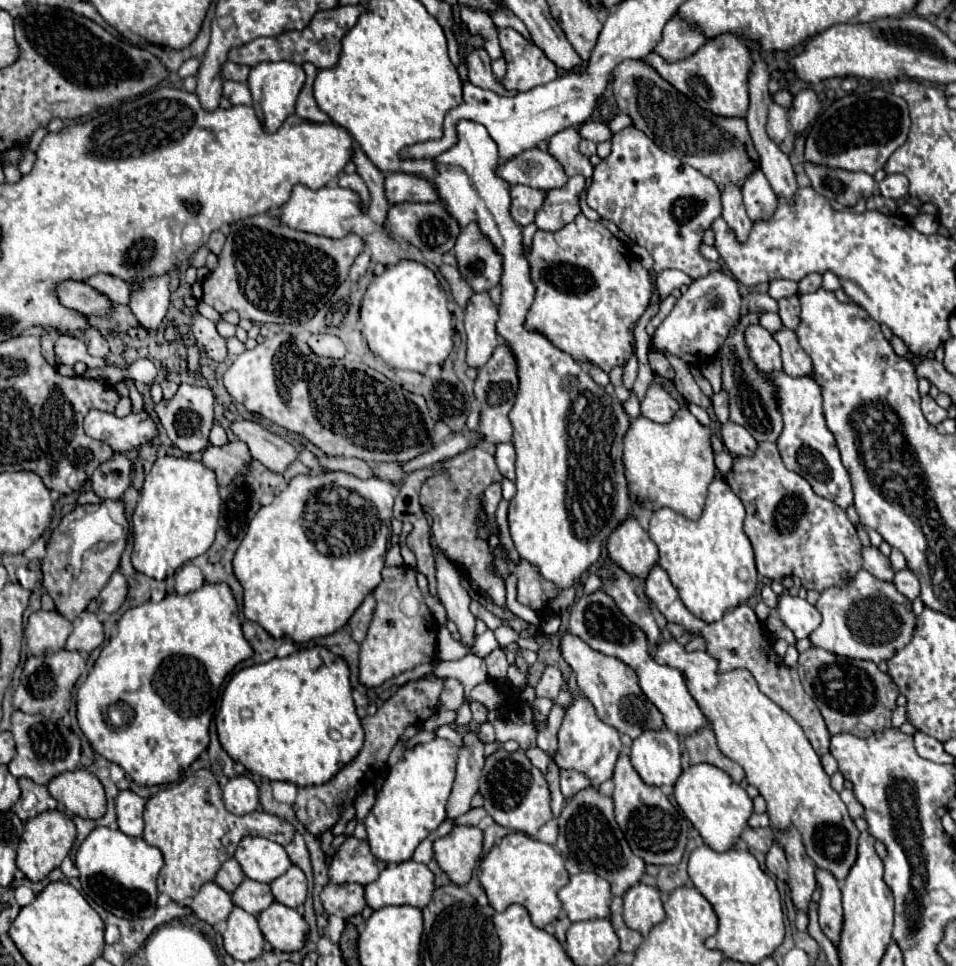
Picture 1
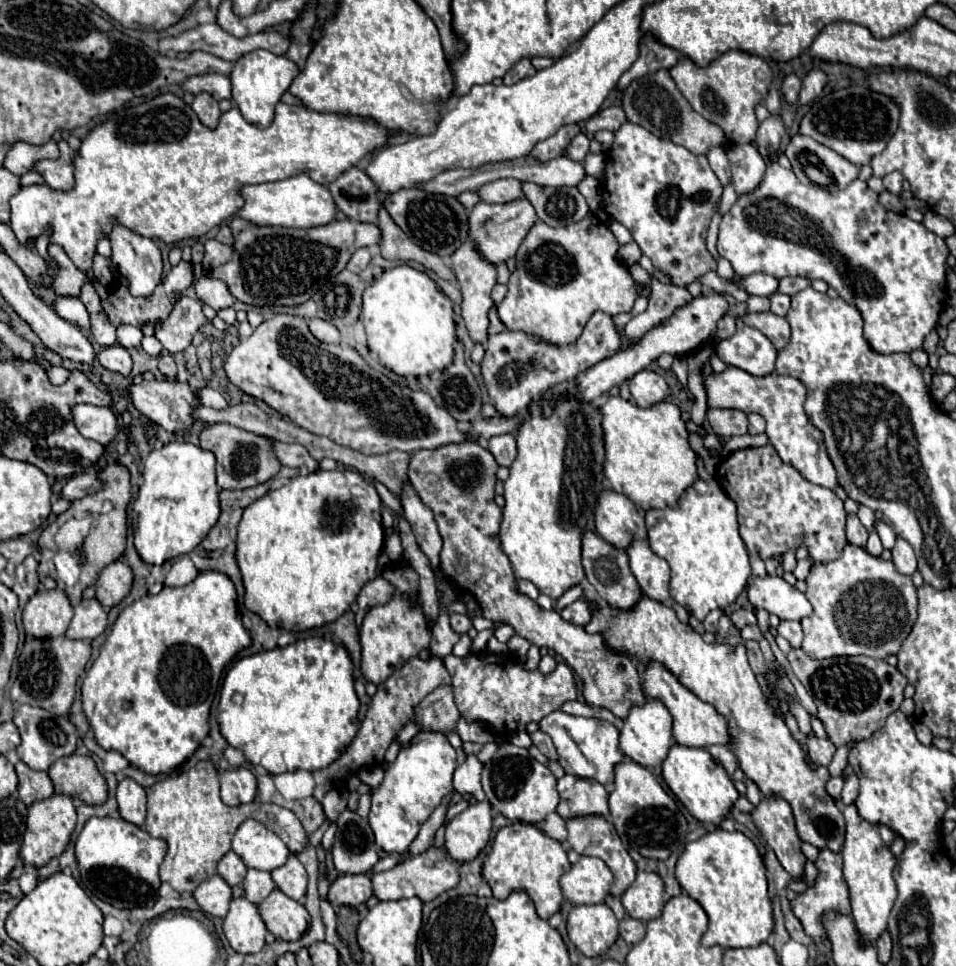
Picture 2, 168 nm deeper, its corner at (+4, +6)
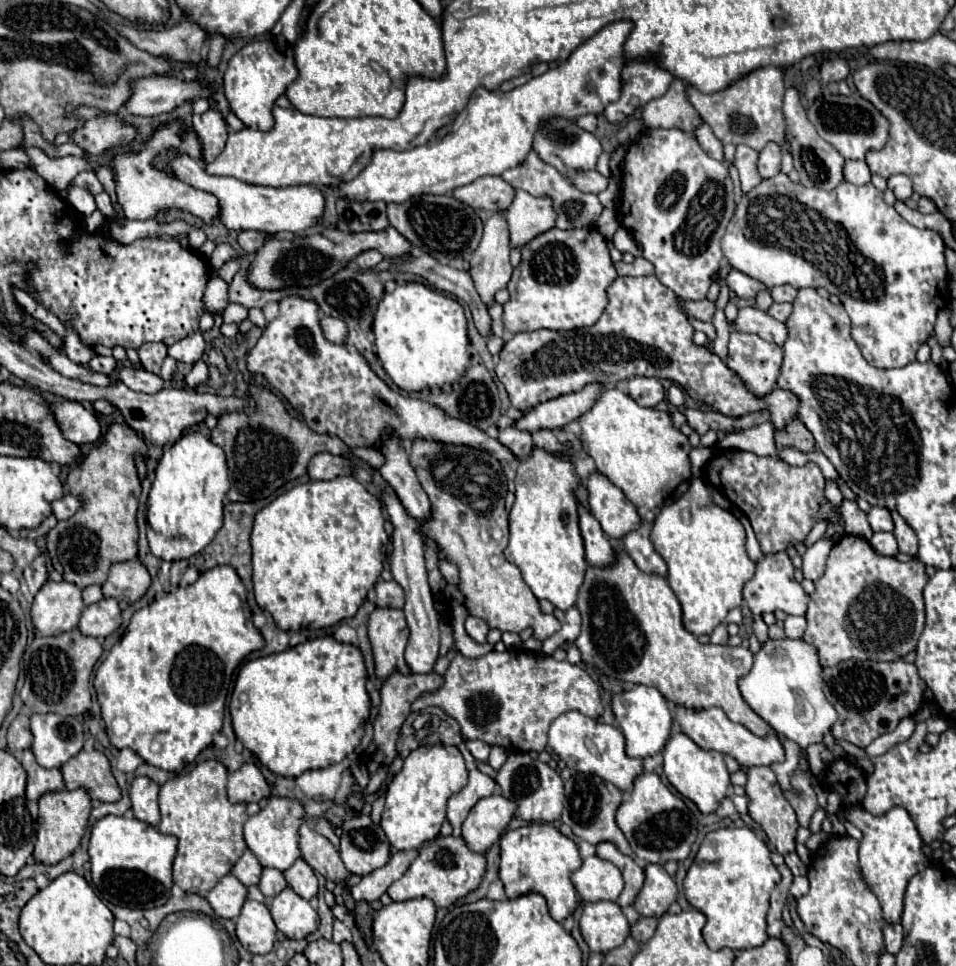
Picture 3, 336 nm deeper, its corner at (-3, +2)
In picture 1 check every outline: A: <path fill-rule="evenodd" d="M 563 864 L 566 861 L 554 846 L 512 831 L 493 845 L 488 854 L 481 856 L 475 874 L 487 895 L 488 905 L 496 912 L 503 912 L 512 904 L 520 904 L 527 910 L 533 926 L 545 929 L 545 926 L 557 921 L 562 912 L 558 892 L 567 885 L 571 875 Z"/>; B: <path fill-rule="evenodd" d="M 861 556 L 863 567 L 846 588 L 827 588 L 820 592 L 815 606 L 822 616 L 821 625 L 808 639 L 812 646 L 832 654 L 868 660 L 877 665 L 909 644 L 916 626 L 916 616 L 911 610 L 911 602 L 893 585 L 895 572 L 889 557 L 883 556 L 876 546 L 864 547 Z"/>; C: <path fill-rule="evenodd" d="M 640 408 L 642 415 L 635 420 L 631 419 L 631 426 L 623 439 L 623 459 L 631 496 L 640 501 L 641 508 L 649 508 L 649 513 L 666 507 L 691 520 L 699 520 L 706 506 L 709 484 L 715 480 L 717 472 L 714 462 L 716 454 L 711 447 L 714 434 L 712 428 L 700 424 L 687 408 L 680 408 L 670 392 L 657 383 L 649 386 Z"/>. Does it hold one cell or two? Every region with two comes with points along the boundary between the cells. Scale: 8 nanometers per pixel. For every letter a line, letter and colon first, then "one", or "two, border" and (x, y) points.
A: one
B: two, border (862, 569), (866, 569), (877, 579), (891, 581)
C: two, border (680, 408), (668, 422), (655, 422), (641, 415)

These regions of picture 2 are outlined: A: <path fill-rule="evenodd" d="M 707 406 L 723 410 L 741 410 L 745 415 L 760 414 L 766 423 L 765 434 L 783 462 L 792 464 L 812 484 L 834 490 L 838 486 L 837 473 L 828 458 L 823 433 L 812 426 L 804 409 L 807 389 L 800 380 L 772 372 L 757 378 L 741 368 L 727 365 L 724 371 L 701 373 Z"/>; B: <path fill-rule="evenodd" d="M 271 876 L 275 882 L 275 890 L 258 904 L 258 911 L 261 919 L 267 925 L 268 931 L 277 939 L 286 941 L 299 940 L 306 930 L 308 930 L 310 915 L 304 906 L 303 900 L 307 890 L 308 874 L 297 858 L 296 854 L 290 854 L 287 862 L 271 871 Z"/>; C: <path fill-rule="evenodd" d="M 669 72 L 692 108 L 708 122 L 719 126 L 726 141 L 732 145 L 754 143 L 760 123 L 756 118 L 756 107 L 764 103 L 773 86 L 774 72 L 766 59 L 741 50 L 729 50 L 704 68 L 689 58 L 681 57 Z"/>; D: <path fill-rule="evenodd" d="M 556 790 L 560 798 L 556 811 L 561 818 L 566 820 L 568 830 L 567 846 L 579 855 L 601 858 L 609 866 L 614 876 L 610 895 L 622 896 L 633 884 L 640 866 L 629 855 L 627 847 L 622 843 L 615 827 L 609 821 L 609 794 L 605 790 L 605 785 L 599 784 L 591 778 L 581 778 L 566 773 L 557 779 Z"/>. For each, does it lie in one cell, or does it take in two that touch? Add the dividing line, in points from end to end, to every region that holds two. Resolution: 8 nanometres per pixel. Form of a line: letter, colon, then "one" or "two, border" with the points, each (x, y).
A: one
B: two, border (276, 887), (290, 897), (302, 902)
C: one
D: two, border (608, 818), (603, 815), (585, 815), (571, 817), (566, 820)

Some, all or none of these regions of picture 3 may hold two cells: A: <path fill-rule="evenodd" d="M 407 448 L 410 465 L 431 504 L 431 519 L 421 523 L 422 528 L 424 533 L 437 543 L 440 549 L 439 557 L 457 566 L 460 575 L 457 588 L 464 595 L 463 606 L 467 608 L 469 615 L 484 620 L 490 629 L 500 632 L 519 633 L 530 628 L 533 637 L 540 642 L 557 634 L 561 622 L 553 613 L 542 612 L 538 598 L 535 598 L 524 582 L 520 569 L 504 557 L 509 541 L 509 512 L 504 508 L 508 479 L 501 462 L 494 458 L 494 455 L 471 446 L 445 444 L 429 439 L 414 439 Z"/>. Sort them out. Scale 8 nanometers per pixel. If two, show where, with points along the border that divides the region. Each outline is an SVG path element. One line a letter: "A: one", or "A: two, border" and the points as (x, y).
A: one

